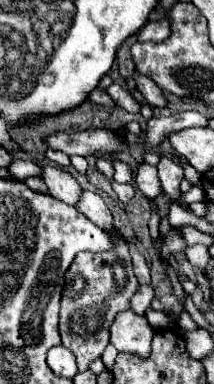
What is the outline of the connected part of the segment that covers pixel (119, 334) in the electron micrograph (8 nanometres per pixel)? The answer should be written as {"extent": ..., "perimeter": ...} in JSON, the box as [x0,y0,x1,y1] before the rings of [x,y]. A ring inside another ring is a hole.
{"extent":[110,310,154,358],"perimeter":[[[132,310],[120,312],[110,326],[110,344],[118,352],[136,354],[140,358],[146,358],[150,354],[150,342],[152,342],[154,328],[148,324],[144,316],[134,314]]]}

